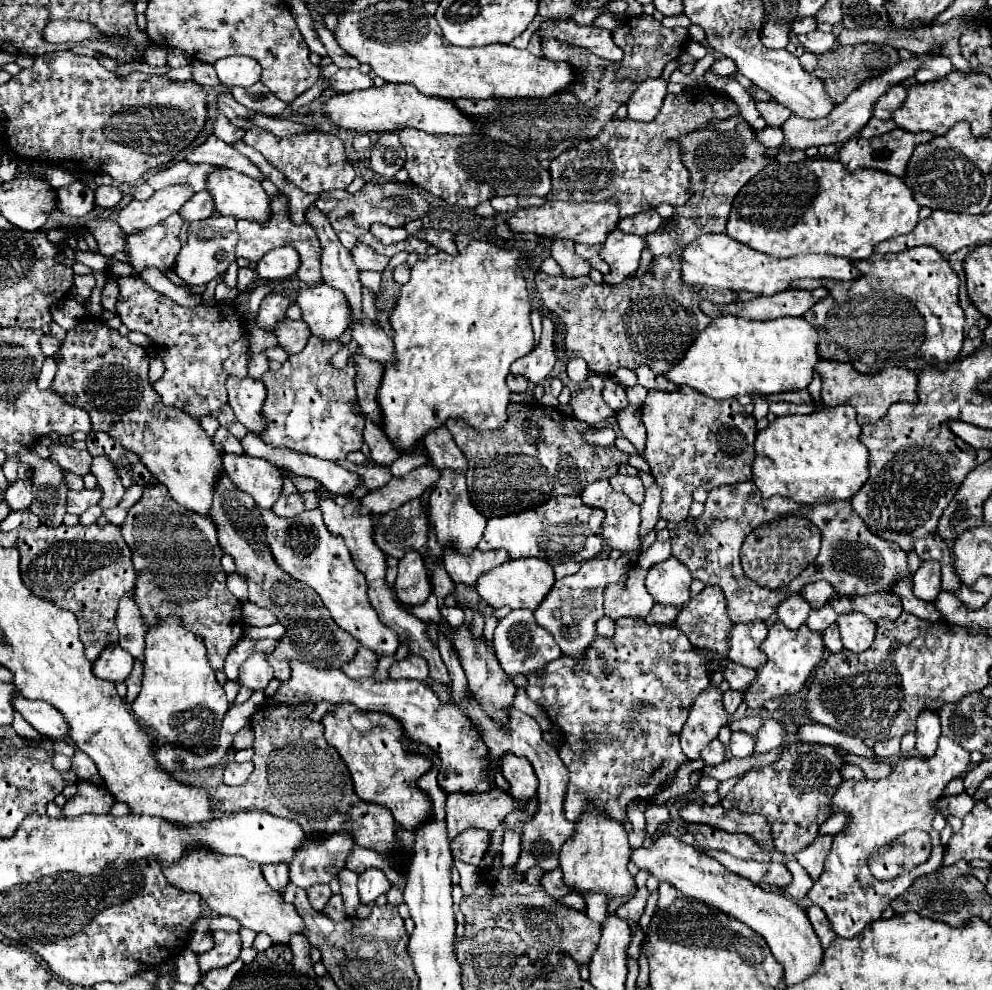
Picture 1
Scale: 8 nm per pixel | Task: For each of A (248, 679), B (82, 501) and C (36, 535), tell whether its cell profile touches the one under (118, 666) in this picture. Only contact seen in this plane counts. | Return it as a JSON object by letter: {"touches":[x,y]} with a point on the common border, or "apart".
{"A":"apart","B":"apart","C":{"touches":[104,648]}}

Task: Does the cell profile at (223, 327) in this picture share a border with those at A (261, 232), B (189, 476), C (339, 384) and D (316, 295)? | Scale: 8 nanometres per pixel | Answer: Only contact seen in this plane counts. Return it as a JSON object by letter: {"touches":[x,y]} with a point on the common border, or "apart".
{"A":"apart","B":{"touches":[173,407]},"C":"apart","D":"apart"}

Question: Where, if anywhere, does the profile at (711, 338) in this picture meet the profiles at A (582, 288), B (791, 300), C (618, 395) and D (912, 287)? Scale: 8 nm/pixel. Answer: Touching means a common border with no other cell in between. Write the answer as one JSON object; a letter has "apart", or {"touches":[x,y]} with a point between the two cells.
{"A":{"touches":[688,348]},"B":{"touches":[763,320]},"C":"apart","D":{"touches":[816,332]}}

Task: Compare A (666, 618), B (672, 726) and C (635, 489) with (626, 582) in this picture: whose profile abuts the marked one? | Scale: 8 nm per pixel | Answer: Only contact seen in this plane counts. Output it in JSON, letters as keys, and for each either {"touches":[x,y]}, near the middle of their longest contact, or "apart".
{"A":{"touches":[649,612]},"B":{"touches":[630,616]},"C":"apart"}

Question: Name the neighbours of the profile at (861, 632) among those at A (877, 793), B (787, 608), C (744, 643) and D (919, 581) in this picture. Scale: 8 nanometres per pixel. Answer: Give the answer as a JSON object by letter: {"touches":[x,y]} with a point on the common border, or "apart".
{"A":"apart","B":"apart","C":"apart","D":"apart"}

